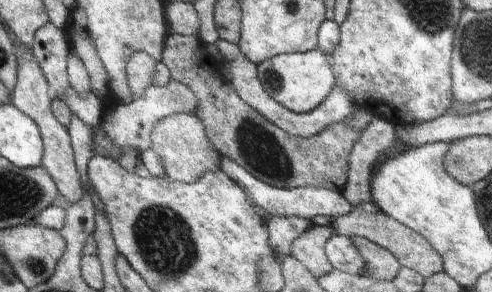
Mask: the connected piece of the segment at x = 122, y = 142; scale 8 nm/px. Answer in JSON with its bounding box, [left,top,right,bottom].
[102,79,198,152]

